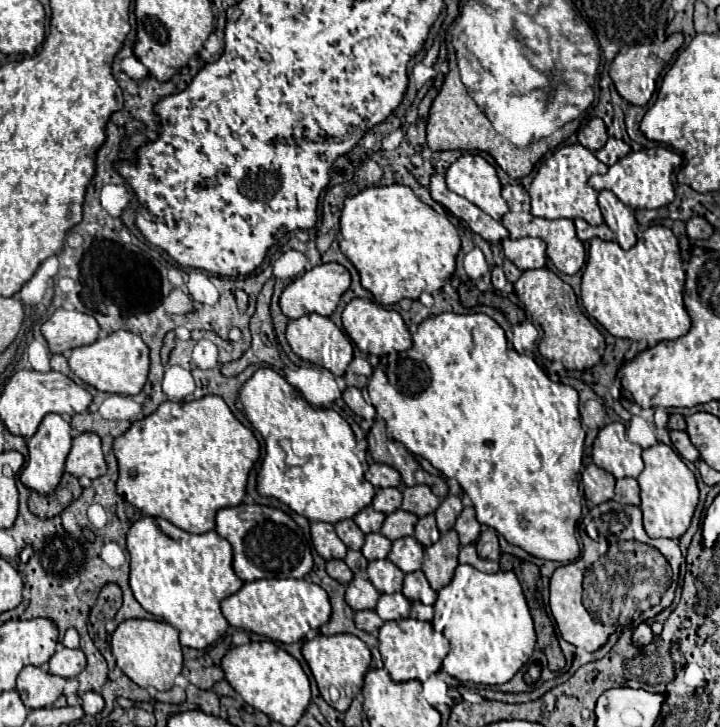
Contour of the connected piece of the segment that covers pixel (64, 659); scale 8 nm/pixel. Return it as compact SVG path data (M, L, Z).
M59 646L49 660L49 672L63 678L77 676L83 668L85 668L85 654L79 648L73 650L67 646Z

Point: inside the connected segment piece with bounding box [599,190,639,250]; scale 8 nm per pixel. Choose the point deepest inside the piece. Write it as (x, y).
(620, 218)

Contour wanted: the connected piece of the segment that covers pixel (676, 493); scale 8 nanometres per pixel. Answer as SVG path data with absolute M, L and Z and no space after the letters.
M655 444L643 450L645 468L639 474L637 482L641 486L641 512L643 524L649 538L679 538L693 518L699 490L695 474L685 466L681 456L665 444Z

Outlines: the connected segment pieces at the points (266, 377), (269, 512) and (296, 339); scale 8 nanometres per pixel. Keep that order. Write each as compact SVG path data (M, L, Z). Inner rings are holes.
M259 368L239 390L239 400L245 406L245 416L251 422L251 426L263 436L265 440L265 458L257 472L257 492L261 496L273 496L287 504L293 512L305 516L307 520L321 520L337 524L343 518L353 518L359 510L371 504L375 486L365 480L365 452L355 450L357 440L351 430L351 426L345 422L345 418L331 410L331 408L317 408L309 404L299 390L295 390L279 372L273 368ZM287 438L289 451L287 452L285 466L285 452L281 450L279 442Z
M261 504L221 508L215 518L215 532L233 546L233 570L243 582L259 578L303 578L313 568L311 548L305 544L299 524L283 510Z
M311 312L301 318L291 320L287 324L287 342L299 358L309 360L319 366L325 366L327 370L331 370L337 376L341 376L347 370L349 362L353 360L353 346L351 346L349 338L345 336L345 332L341 328L337 328L335 322L331 322L331 318L321 316L317 312Z

